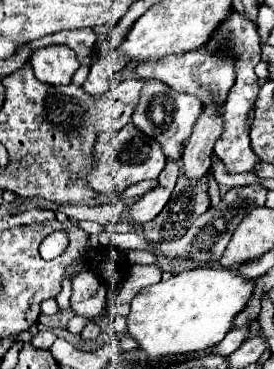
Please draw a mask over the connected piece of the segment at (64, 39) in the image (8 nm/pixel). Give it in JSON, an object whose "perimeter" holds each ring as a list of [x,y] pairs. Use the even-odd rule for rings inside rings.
{"perimeter":[[[62,31],[58,35],[46,35],[46,39],[36,39],[34,43],[30,43],[32,49],[40,49],[40,47],[48,47],[48,45],[68,45],[74,53],[76,59],[82,65],[92,65],[94,63],[94,55],[96,55],[96,43],[98,43],[98,35],[94,31]]]}

